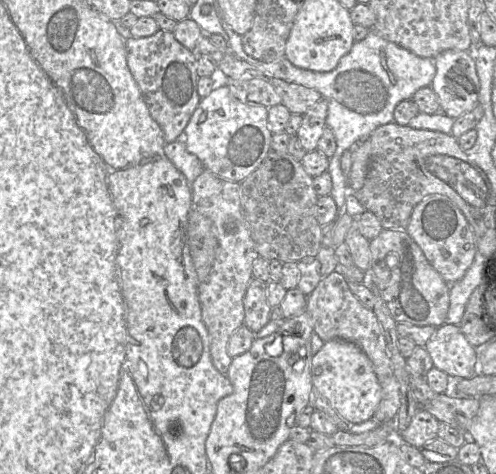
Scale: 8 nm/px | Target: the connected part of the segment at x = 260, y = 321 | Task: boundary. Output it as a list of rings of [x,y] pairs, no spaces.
[[[253,278],[244,296],[244,325],[252,332],[260,331],[270,320],[272,307],[267,301],[267,284]]]

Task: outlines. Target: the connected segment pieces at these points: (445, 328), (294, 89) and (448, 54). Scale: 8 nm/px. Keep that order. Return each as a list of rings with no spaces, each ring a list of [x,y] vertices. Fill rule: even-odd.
[[[441,325],[424,347],[433,366],[452,380],[472,378],[478,373],[477,349],[468,342],[459,325]]]
[[[270,78],[270,83],[281,97],[283,104],[291,114],[303,115],[322,99],[322,95],[313,88]]]
[[[473,49],[445,50],[434,58],[436,74],[430,87],[438,97],[441,111],[456,119],[478,104],[479,79]]]

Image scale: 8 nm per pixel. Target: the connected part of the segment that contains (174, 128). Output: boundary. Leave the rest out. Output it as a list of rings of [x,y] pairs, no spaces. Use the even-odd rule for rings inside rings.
[[[159,29],[147,37],[126,39],[127,64],[151,117],[160,126],[166,143],[182,139],[201,98],[197,91],[197,53],[180,44],[172,32]]]

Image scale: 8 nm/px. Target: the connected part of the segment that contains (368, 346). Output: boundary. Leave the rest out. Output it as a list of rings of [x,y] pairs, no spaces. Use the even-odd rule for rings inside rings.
[[[333,271],[322,277],[312,293],[307,295],[306,312],[312,319],[314,333],[324,342],[333,339],[348,341],[357,345],[367,355],[381,386],[381,401],[373,418],[379,423],[394,421],[400,407],[399,383],[394,376],[385,338],[373,310],[353,295],[342,274]]]

